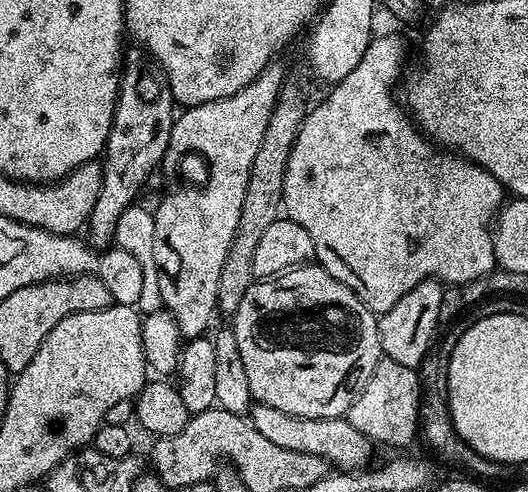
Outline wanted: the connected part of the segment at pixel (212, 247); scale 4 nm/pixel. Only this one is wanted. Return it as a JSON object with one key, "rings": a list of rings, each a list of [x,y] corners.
{"rings":[[[280,61],[268,64],[259,77],[250,81],[246,89],[218,101],[206,101],[197,107],[185,107],[173,118],[167,158],[179,160],[185,155],[200,155],[208,163],[208,180],[199,185],[179,185],[164,195],[164,200],[154,207],[154,261],[158,265],[158,293],[164,302],[163,310],[171,312],[181,336],[185,340],[199,339],[218,315],[218,280],[226,253],[230,253],[230,241],[238,229],[238,217],[242,217],[242,201],[246,197],[250,169],[262,137],[266,137],[266,125],[274,113],[274,105],[286,82],[284,67]]]}

